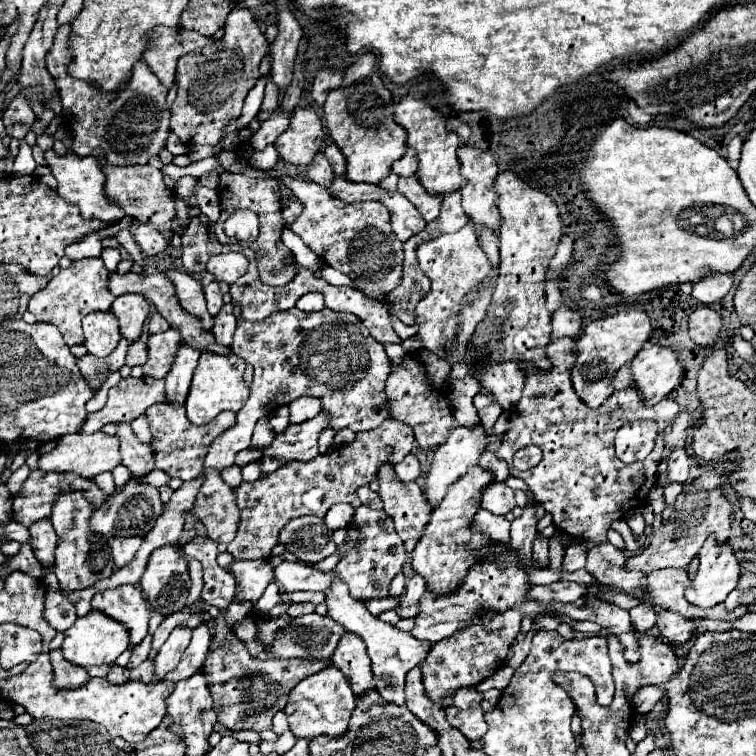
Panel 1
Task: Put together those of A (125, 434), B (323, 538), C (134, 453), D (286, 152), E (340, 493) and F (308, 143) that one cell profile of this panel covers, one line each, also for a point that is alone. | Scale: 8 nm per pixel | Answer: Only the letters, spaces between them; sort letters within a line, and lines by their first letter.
A C
B
D F
E

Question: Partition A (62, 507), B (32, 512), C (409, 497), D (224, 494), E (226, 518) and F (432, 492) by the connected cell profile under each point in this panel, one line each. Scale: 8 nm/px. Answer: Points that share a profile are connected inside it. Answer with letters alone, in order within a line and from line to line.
A
B
C
D E
F

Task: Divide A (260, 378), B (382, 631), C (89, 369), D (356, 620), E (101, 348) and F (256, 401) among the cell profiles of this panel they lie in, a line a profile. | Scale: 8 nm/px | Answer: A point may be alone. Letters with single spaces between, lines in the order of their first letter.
A F
B D
C
E

